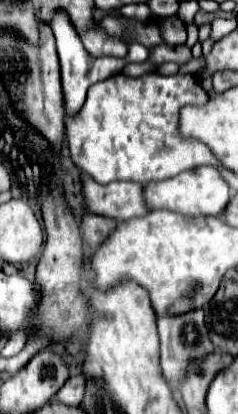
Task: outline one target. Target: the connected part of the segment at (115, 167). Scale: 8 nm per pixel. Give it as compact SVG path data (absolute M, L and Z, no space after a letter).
M118 73L118 75L110 77L110 79L98 81L98 83L94 83L88 89L88 97L86 97L82 109L76 115L66 117L66 137L68 137L70 157L72 157L72 161L74 161L74 165L78 169L82 169L88 175L92 175L92 179L98 181L98 183L110 183L110 181L118 179L118 181L134 181L134 183L142 183L144 185L148 181L162 181L162 179L176 177L178 173L194 169L194 167L200 167L200 165L214 165L214 167L222 169L222 165L218 165L218 161L214 161L214 155L210 155L210 149L206 149L206 145L202 145L198 141L180 139L180 135L178 135L178 111L180 111L180 107L184 107L184 105L202 105L206 99L208 99L208 93L202 89L198 79L194 79L194 75L182 75L182 73L176 73L176 75L156 75L156 73L146 73L142 77L126 77L126 75Z

